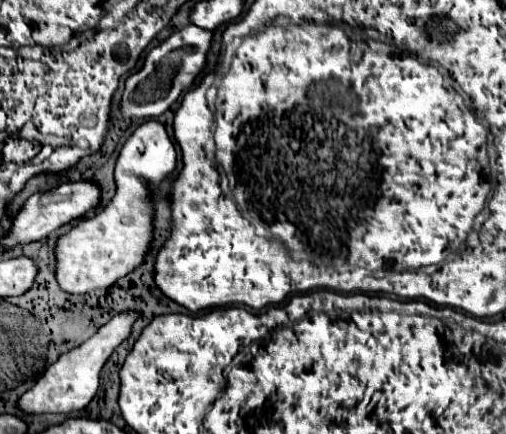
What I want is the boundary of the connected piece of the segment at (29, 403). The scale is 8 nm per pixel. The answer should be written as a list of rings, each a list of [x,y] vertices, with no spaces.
[[[120,313],[112,317],[104,327],[98,329],[94,337],[84,341],[80,347],[60,355],[60,359],[46,367],[46,371],[36,379],[36,383],[18,399],[18,409],[26,415],[42,415],[42,413],[72,413],[82,411],[96,395],[98,381],[100,381],[100,369],[110,359],[112,351],[128,337],[132,331],[132,313]]]

